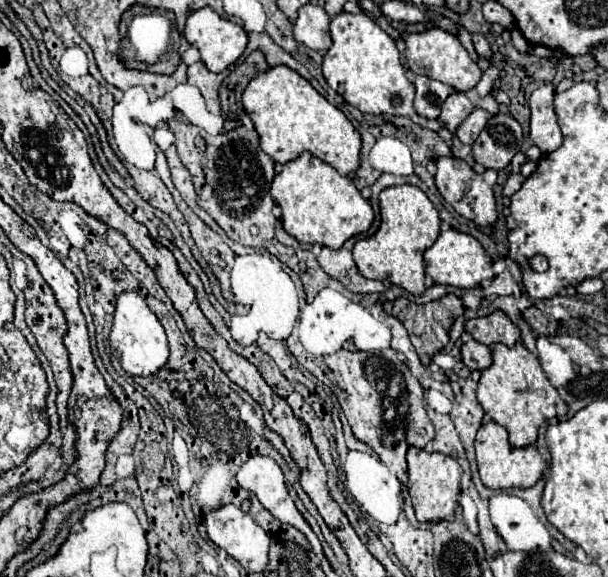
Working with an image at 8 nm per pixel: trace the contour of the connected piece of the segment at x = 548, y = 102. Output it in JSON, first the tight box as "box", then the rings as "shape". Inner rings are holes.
{"box":[528,83,562,153],"shape":[[[546,83],[538,87],[530,95],[530,101],[528,101],[530,111],[532,111],[530,139],[542,153],[556,151],[562,145],[562,133],[558,127],[552,99],[554,99],[554,87],[552,83]]]}

